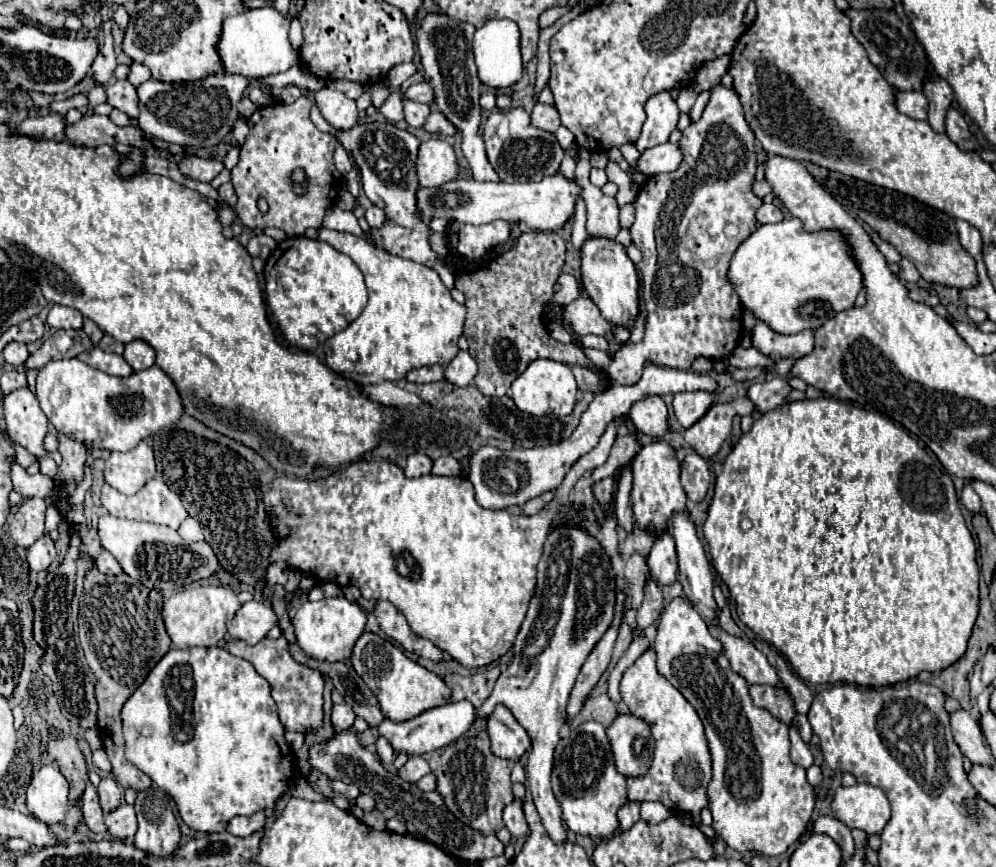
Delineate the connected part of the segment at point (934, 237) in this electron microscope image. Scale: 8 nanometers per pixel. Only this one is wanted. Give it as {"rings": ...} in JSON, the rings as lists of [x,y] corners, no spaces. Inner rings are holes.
{"rings":[[[804,162],[806,170],[818,180],[818,184],[830,192],[848,212],[856,214],[864,220],[882,240],[890,242],[904,258],[912,260],[926,282],[954,286],[954,288],[970,288],[976,286],[976,262],[958,242],[958,232],[954,228],[954,220],[940,210],[928,208],[926,204],[904,196],[894,190],[886,190],[864,180],[822,168],[812,162]]]}

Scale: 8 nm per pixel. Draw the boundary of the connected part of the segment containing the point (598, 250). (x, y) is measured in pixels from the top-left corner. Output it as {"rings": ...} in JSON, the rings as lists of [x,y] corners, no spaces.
{"rings":[[[604,238],[586,240],[582,246],[580,264],[582,264],[582,284],[586,288],[586,294],[598,306],[602,316],[614,326],[632,328],[640,314],[640,300],[638,300],[640,280],[634,262],[626,254],[626,248],[616,240],[604,240]]]}

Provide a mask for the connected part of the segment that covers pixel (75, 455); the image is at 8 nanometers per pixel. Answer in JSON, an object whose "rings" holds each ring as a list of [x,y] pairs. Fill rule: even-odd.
{"rings":[[[48,424],[48,432],[54,434],[58,438],[58,452],[62,454],[62,464],[58,466],[58,472],[54,476],[56,482],[68,482],[68,480],[76,480],[80,482],[84,476],[84,462],[88,456],[88,450],[82,442],[60,434],[52,424]]]}

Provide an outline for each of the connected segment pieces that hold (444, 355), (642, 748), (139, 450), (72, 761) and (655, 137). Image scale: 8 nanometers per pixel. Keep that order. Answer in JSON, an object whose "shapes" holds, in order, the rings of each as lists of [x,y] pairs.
{"shapes":[[[[320,226],[318,238],[332,244],[336,250],[348,254],[354,262],[358,262],[358,268],[362,270],[362,274],[366,278],[366,286],[368,286],[368,304],[366,304],[364,312],[346,330],[334,334],[324,344],[328,368],[332,368],[340,376],[350,378],[360,384],[386,382],[386,380],[396,382],[396,380],[402,380],[406,376],[406,372],[410,372],[412,368],[422,368],[422,366],[430,366],[430,364],[446,366],[456,356],[458,338],[462,336],[462,326],[464,326],[464,318],[466,318],[466,308],[460,306],[458,302],[454,302],[454,298],[450,296],[450,290],[442,284],[436,270],[432,270],[424,264],[388,254],[386,250],[380,250],[380,248],[368,244],[366,240],[352,236],[348,232],[336,232],[336,230],[328,230],[328,228]]],[[[618,714],[606,732],[618,772],[622,776],[644,776],[650,768],[654,750],[648,724],[632,714]]],[[[146,440],[128,452],[112,452],[104,466],[106,482],[122,494],[136,494],[156,474],[154,452]]],[[[52,732],[50,758],[58,764],[60,772],[70,782],[70,804],[78,806],[80,796],[86,788],[86,762],[72,736],[58,736]]],[[[660,92],[646,102],[646,114],[648,118],[644,122],[642,134],[636,140],[636,148],[640,152],[668,142],[672,130],[676,130],[680,110],[670,92]]]]}

